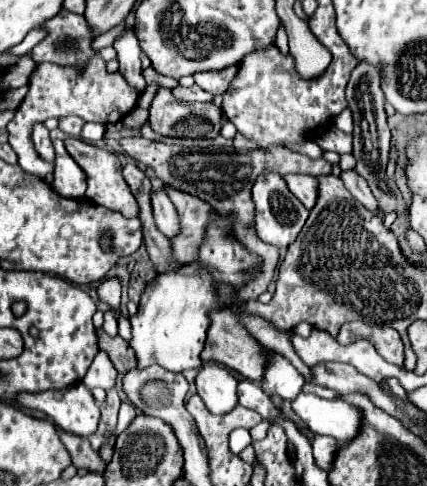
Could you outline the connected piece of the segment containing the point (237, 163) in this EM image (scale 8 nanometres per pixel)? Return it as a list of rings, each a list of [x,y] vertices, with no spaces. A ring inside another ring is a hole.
[[[123,137],[123,139],[119,139],[119,145],[123,147],[123,153],[133,157],[135,161],[153,167],[157,177],[165,185],[171,185],[171,187],[187,191],[195,197],[201,197],[203,201],[211,203],[215,207],[215,211],[219,211],[219,215],[231,215],[235,219],[233,231],[235,231],[235,237],[239,239],[239,243],[243,243],[251,253],[263,257],[263,267],[259,271],[259,279],[253,279],[251,283],[247,283],[247,287],[239,289],[239,297],[245,301],[255,301],[263,291],[267,291],[267,285],[273,279],[273,271],[275,271],[277,261],[279,261],[279,249],[263,243],[255,235],[255,229],[253,229],[255,213],[253,213],[253,201],[251,201],[249,191],[251,191],[257,175],[263,173],[265,169],[273,169],[273,171],[279,171],[281,175],[301,173],[301,175],[319,177],[319,175],[329,175],[331,167],[333,167],[325,159],[309,159],[301,153],[287,149],[287,147],[271,147],[269,151],[261,151],[261,149],[257,149],[257,151],[235,151],[235,149],[213,147],[207,153],[201,151],[195,155],[183,155],[181,145],[165,145],[165,143],[149,141],[143,137]]]

